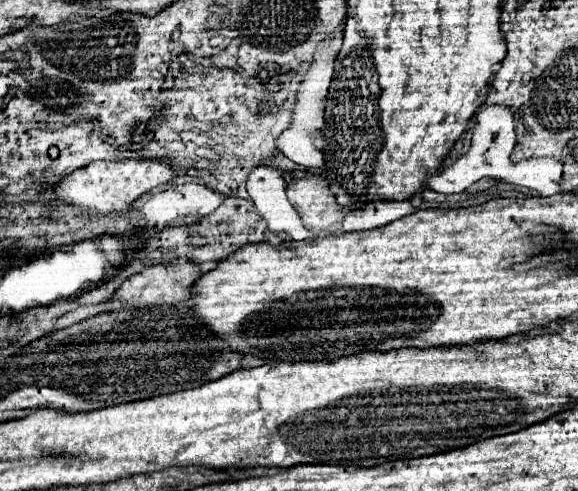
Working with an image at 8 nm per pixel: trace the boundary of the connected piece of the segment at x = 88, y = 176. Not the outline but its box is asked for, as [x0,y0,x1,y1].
[54,159,174,215]

